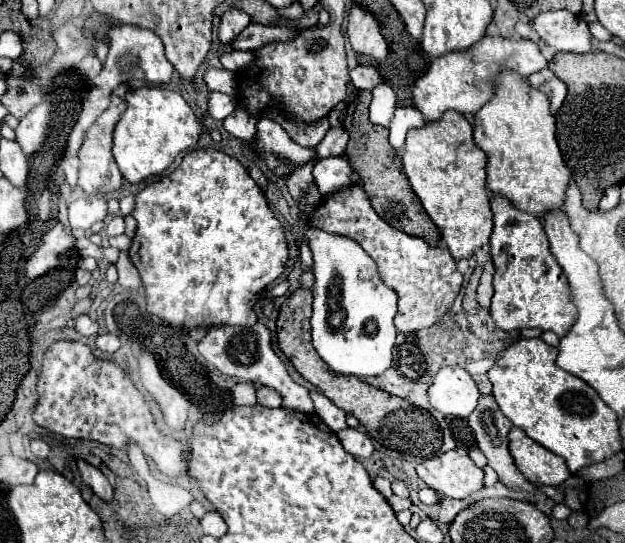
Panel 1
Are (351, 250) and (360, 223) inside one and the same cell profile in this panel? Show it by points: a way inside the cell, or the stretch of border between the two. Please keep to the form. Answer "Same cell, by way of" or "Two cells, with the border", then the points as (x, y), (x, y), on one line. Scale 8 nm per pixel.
Two cells, with the border (317, 228), (353, 238), (356, 242), (359, 242), (360, 246), (366, 251), (366, 254), (377, 262), (378, 272), (381, 277)

